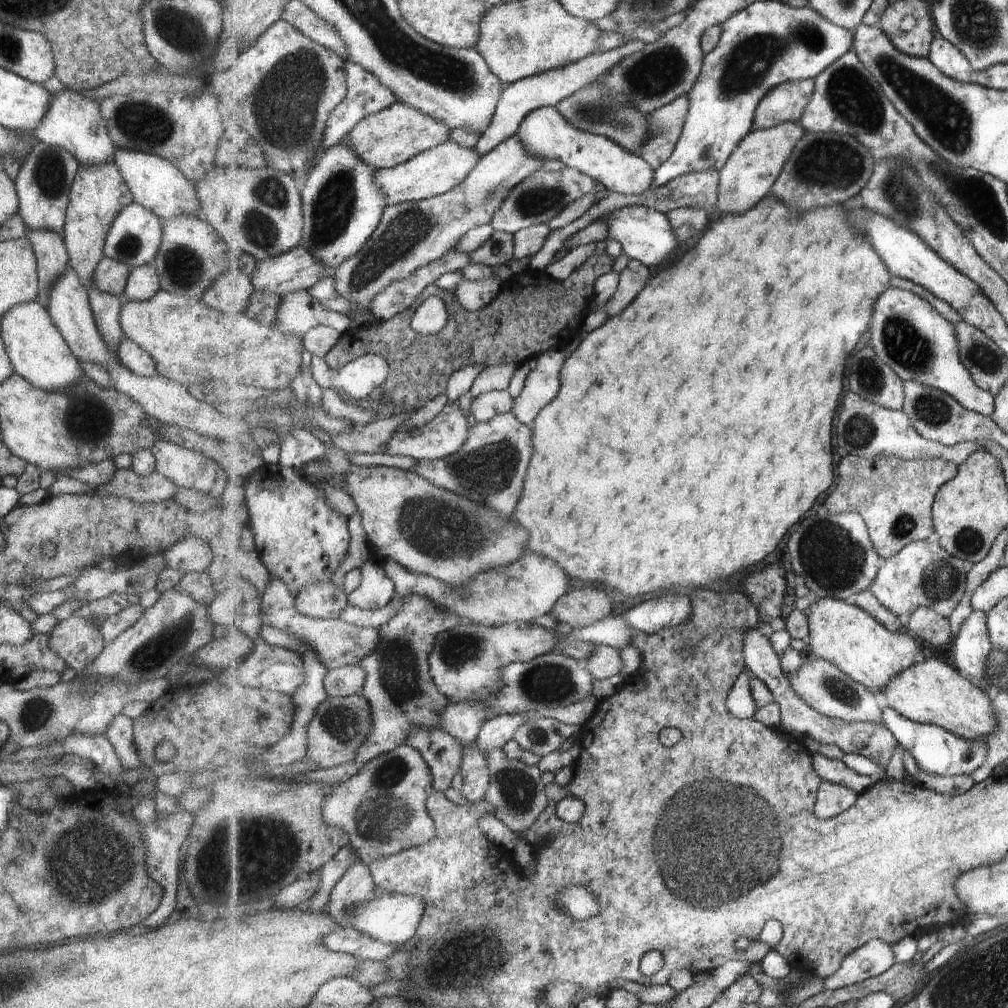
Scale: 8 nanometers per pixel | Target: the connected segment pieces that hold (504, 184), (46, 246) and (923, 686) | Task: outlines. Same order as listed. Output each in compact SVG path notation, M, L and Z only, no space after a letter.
M515 134L482 156L482 161L479 161L470 175L467 175L466 180L453 190L430 199L417 202L409 201L387 207L383 211L378 228L366 242L363 250L346 260L335 271L336 289L354 306L354 309L363 307L369 311L371 301L374 301L374 298L382 293L386 286L392 285L393 281L409 277L411 273L422 266L441 260L450 250L454 250L458 242L471 230L481 225L489 225L494 220L494 214L504 205L507 195L527 177L543 169L543 165L544 161L535 158L526 149L520 136Z
M27 229L24 236L30 242L36 260L36 301L46 308L49 287L68 264L62 235L47 229Z
M934 657L924 663L915 663L909 670L902 672L881 691L880 698L883 704L891 705L904 717L946 728L970 741L995 737L998 727L998 718L988 694L963 678L957 669Z

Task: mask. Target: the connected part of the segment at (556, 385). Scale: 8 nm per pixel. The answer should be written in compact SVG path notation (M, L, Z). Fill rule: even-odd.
M551 349L536 358L537 368L531 371L523 392L514 398L512 413L532 427L539 413L557 398L561 390L561 373L567 360L566 351Z

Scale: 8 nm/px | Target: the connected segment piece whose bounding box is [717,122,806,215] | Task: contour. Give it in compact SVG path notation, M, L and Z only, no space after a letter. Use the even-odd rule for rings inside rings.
M784 122L768 129L753 128L720 170L717 208L722 214L746 213L772 194L774 184L790 160L791 153L805 134L805 128L796 122Z

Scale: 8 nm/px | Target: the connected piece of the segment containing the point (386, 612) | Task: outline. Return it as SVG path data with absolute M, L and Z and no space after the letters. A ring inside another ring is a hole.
M397 594L386 607L373 610L363 610L349 605L341 614L341 618L338 619L363 628L375 627L379 629L381 625L386 625L400 611L404 598L403 595Z

